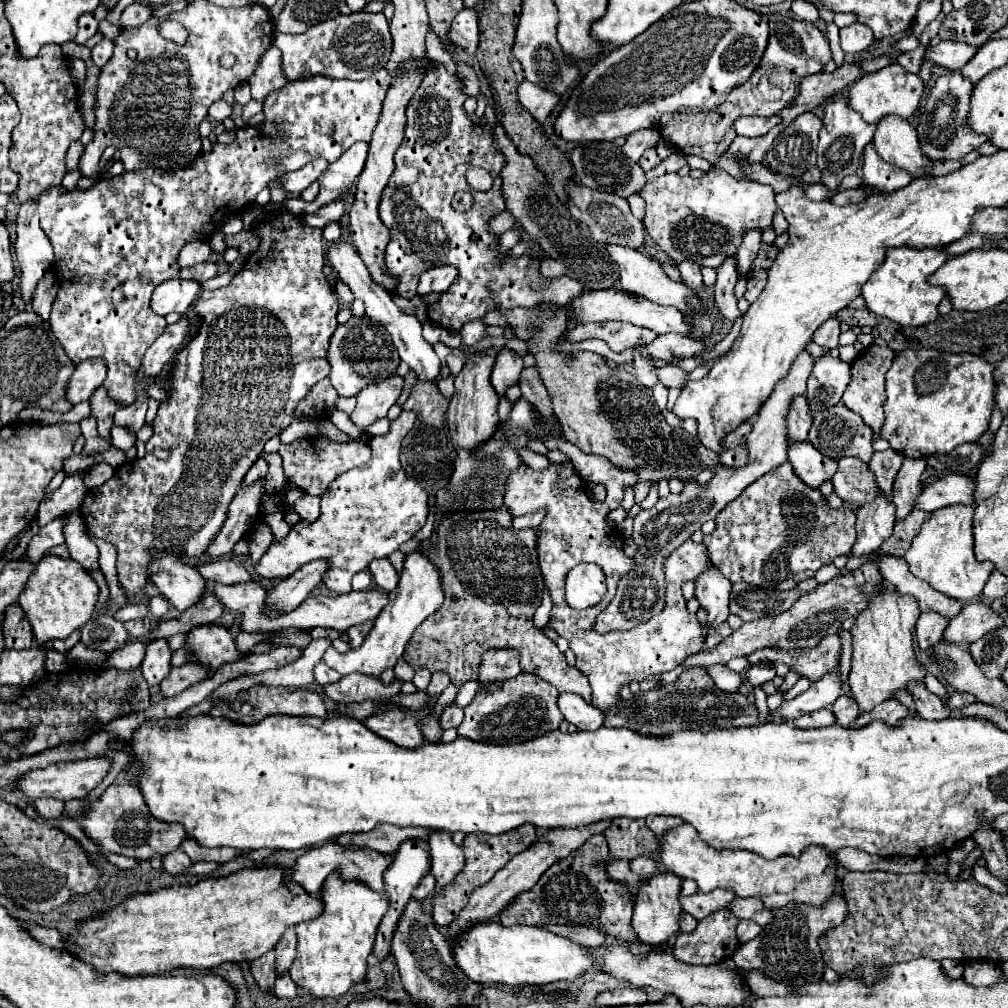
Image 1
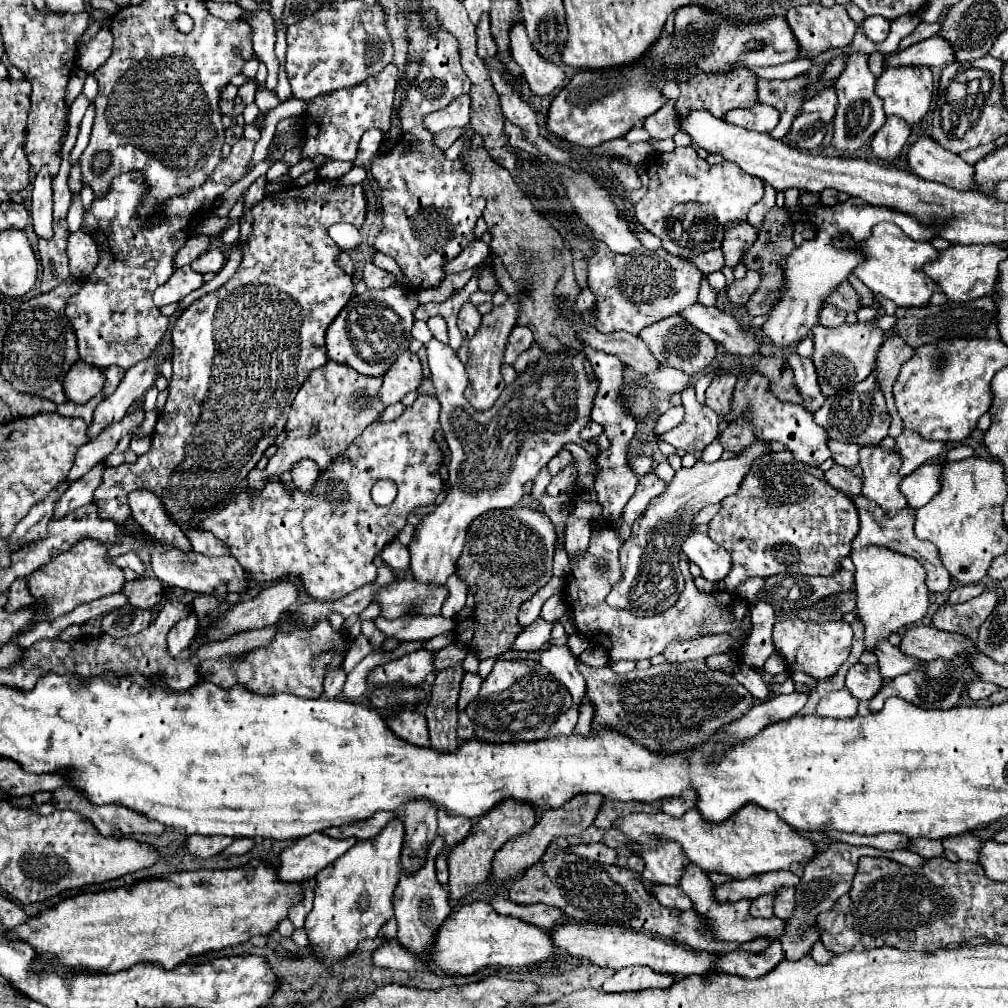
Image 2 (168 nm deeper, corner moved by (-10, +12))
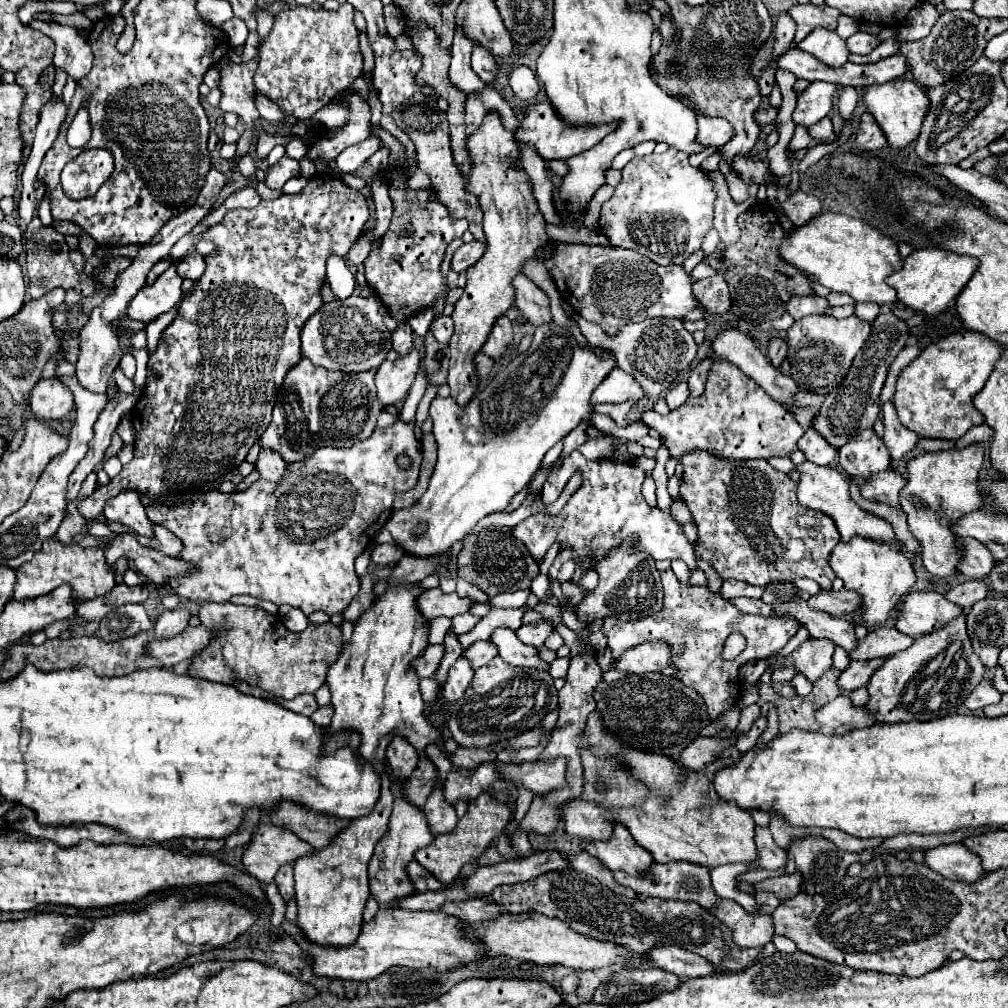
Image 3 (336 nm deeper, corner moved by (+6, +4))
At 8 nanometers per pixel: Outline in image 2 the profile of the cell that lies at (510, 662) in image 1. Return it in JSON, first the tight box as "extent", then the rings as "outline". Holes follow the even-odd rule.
{"extent":[514,619,552,653],"outline":[[[536,619],[534,623],[530,623],[514,641],[514,647],[516,651],[526,651],[526,653],[532,653],[532,651],[538,651],[548,639],[550,639],[550,629],[552,629],[552,623],[544,621],[544,619]]]}

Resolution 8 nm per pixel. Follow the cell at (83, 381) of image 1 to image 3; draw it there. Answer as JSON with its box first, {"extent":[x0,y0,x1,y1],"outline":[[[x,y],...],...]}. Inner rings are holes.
{"extent":[30,379,74,419],"outline":[[[42,379],[30,395],[30,409],[36,419],[62,419],[74,407],[74,397],[58,379]]]}

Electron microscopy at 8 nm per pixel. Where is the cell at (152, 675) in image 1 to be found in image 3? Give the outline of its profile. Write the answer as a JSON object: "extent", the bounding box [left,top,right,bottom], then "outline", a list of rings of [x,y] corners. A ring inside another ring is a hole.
{"extent":[154,609,190,639],"outline":[[[174,609],[174,611],[164,611],[154,629],[154,639],[170,639],[180,635],[188,627],[190,613],[186,609]]]}

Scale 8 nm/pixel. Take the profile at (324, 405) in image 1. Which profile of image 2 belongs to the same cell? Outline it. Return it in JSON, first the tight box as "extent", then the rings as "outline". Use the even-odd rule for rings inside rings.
{"extent":[246,361,384,495],"outline":[[[328,361],[324,367],[312,371],[292,403],[286,425],[288,439],[278,447],[276,455],[270,457],[264,471],[252,469],[246,477],[252,495],[260,495],[260,487],[264,487],[270,477],[290,471],[296,463],[300,463],[300,459],[312,459],[318,463],[320,471],[324,471],[336,461],[336,457],[344,457],[348,445],[360,437],[384,409],[378,399],[380,385],[382,377],[366,377],[352,367],[334,361]]]}

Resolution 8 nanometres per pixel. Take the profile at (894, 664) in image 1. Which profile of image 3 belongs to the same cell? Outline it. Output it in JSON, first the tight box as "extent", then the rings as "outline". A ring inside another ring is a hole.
{"extent":[828,539,916,627],"outline":[[[852,539],[852,543],[838,541],[828,563],[836,577],[844,581],[846,589],[854,589],[862,595],[862,611],[868,627],[884,623],[900,603],[900,597],[916,583],[912,563],[908,563],[908,557],[904,555],[904,545],[888,547],[888,543],[872,543],[872,539]]]}

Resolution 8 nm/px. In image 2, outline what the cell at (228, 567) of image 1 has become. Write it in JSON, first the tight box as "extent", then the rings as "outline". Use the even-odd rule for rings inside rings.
{"extent":[186,531,228,557],"outline":[[[186,531],[192,549],[196,553],[208,555],[208,557],[220,557],[220,555],[228,555],[228,547],[224,547],[224,543],[220,543],[220,539],[216,539],[212,533],[208,531]]]}

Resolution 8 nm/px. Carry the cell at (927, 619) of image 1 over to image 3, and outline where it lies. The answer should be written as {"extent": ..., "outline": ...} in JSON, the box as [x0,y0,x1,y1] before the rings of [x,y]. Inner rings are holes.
{"extent":[946,581,990,611],"outline":[[[968,581],[968,583],[962,583],[962,585],[954,587],[954,589],[950,589],[946,593],[946,599],[968,611],[976,601],[984,599],[988,591],[990,591],[988,583],[984,583],[984,581]]]}

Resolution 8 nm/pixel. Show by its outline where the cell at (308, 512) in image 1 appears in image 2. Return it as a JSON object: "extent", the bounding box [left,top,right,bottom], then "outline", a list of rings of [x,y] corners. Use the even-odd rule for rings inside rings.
{"extent":[292,459,320,491],"outline":[[[304,459],[300,461],[292,471],[292,481],[294,481],[294,487],[298,491],[312,491],[318,483],[318,477],[320,477],[320,469],[316,467],[316,463],[312,463],[310,459]]]}

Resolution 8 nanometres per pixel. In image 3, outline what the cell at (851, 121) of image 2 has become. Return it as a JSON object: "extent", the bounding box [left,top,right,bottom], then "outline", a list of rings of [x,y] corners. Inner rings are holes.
{"extent":[798,29,848,67],"outline":[[[814,29],[810,31],[800,43],[798,49],[814,55],[822,63],[830,67],[842,67],[848,61],[848,47],[846,41],[838,37],[838,33],[828,29]]]}

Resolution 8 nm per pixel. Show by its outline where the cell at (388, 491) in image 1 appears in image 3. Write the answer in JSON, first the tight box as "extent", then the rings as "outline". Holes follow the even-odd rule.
{"extent":[146,419,422,615],"outline":[[[398,419],[390,427],[376,427],[366,441],[358,441],[350,449],[322,447],[304,461],[288,463],[288,471],[280,483],[268,483],[260,477],[242,493],[206,491],[202,497],[180,505],[146,507],[146,515],[154,525],[170,529],[182,541],[184,547],[176,559],[194,565],[188,575],[172,579],[172,591],[190,601],[224,603],[234,595],[252,595],[272,601],[278,607],[288,603],[302,609],[306,615],[314,611],[324,611],[326,615],[342,613],[360,589],[354,559],[390,519],[394,495],[410,491],[416,485],[420,463],[422,451],[414,437],[414,423]],[[400,455],[410,457],[412,465],[408,469],[398,465],[396,459]]]}

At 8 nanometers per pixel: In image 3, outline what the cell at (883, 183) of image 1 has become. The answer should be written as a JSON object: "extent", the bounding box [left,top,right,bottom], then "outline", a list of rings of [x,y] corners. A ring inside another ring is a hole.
{"extent":[856,111,886,153],"outline":[[[866,111],[860,117],[860,125],[856,131],[856,147],[864,153],[874,153],[886,145],[886,137],[880,131],[878,123],[874,123],[874,117]]]}

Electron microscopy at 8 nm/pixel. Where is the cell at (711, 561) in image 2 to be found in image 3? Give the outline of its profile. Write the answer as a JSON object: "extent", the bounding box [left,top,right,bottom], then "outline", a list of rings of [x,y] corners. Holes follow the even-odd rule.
{"extent":[512,453,696,569],"outline":[[[572,453],[564,459],[562,467],[546,479],[542,495],[540,495],[542,501],[546,505],[554,503],[560,497],[562,489],[566,487],[568,479],[576,471],[582,473],[582,485],[568,499],[568,503],[564,505],[564,509],[558,515],[548,515],[544,511],[540,511],[540,513],[530,515],[528,519],[524,519],[522,523],[518,523],[512,529],[512,535],[528,547],[528,551],[536,563],[542,563],[546,557],[546,551],[554,543],[560,543],[562,549],[570,547],[574,551],[574,555],[578,557],[576,565],[580,569],[588,569],[588,567],[600,563],[600,559],[604,559],[610,551],[614,551],[624,539],[634,537],[634,545],[630,547],[630,551],[634,551],[634,553],[644,551],[644,553],[652,555],[656,561],[682,559],[682,561],[686,561],[686,565],[690,569],[696,569],[692,543],[682,533],[680,523],[676,523],[670,513],[660,511],[658,507],[650,507],[644,501],[640,489],[642,489],[646,475],[636,463],[626,463],[626,461],[616,463],[610,459],[588,461],[580,453]],[[586,557],[592,557],[590,565],[582,563],[582,559],[586,559]]]}

